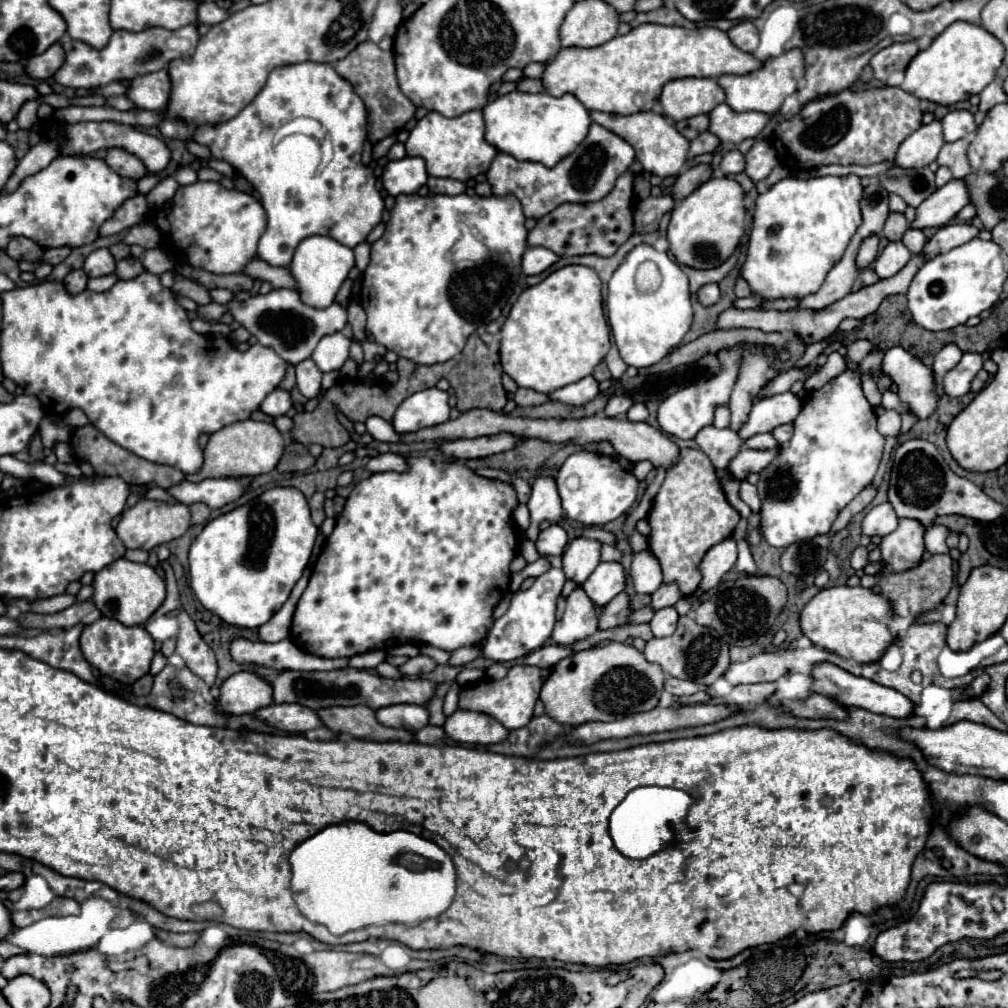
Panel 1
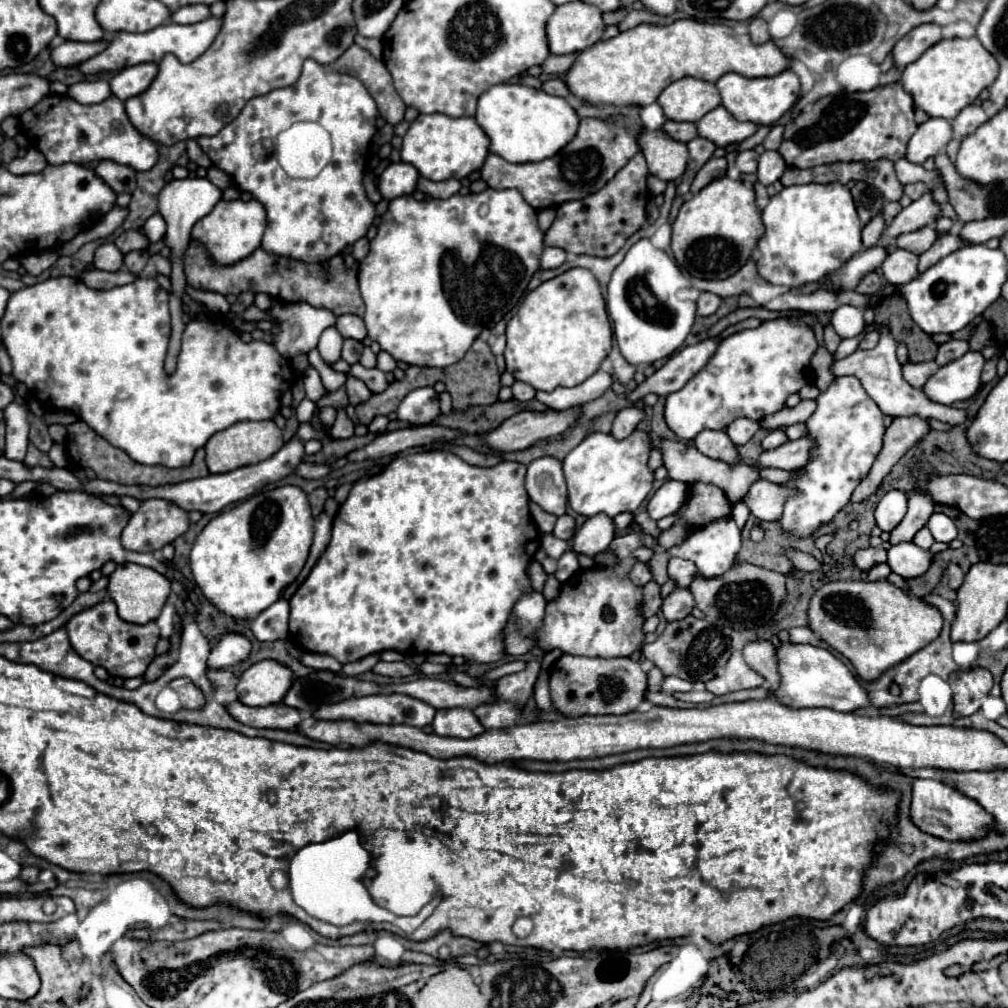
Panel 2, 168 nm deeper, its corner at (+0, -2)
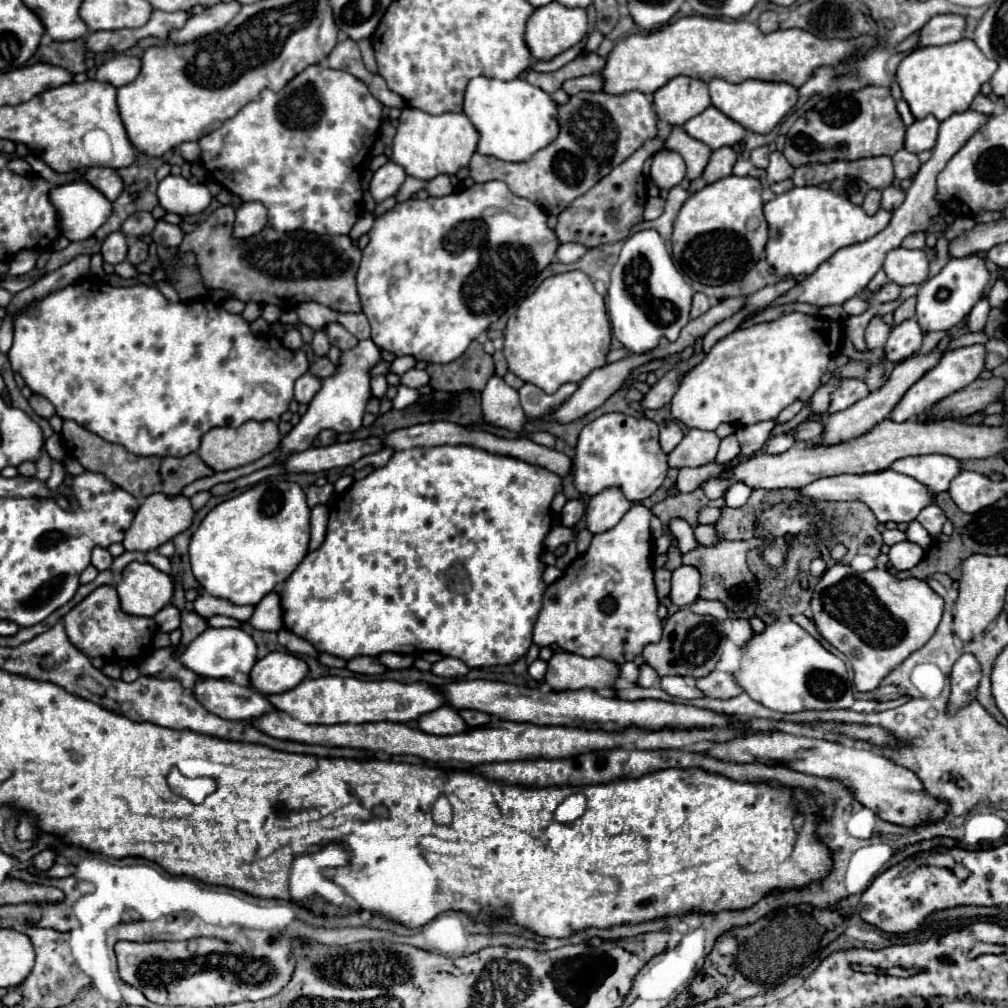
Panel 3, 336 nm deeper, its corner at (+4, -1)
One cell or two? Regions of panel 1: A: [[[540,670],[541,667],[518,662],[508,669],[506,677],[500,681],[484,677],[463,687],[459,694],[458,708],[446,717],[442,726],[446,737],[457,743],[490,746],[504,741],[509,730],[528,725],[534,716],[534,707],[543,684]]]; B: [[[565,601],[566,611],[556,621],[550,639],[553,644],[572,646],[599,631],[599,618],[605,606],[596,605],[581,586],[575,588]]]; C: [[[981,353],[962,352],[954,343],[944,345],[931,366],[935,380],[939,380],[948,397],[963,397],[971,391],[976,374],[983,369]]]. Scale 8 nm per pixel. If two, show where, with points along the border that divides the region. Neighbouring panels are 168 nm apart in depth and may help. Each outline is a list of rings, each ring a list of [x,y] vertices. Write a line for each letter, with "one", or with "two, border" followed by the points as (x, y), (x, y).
A: two, border (458, 708), (489, 714), (508, 730)
B: one
C: two, border (963, 352), (956, 364), (941, 380)

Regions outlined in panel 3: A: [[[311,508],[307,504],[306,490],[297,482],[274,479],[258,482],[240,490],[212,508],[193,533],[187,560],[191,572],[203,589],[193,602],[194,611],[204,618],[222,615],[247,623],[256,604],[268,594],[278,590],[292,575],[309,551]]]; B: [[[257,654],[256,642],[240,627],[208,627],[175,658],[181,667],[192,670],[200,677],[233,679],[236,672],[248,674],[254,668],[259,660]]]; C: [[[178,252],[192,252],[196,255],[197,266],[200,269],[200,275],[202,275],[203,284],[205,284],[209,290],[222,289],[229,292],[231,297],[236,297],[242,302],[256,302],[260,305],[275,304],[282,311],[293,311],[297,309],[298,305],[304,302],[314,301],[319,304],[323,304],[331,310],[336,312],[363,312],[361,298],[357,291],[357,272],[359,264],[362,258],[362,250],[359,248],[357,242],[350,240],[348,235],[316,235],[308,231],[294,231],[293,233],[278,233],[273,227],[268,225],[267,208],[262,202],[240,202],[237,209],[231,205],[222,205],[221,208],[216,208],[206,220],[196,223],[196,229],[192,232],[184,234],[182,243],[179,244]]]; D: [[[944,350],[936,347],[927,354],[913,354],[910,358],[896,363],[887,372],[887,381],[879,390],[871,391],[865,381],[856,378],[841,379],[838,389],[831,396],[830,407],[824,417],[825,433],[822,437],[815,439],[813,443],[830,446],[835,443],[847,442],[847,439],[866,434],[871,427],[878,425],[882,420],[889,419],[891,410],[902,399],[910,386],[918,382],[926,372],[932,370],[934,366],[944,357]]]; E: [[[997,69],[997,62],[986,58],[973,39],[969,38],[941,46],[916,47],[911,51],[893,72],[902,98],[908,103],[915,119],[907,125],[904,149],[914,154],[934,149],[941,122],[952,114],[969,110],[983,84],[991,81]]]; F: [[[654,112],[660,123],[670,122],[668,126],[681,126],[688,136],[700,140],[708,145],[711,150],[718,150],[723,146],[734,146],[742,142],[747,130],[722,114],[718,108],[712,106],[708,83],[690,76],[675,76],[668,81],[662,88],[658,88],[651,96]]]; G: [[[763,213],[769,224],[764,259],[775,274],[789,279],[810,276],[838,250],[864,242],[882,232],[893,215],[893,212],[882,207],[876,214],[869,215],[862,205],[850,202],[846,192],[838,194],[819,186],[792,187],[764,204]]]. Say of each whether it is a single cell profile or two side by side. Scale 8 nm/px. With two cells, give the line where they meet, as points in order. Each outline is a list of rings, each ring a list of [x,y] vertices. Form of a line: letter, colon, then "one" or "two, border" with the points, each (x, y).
A: two, border (203, 592), (227, 599), (238, 605), (250, 604), (254, 607)
B: one
C: two, border (235, 209), (232, 233), (236, 237), (247, 237), (267, 225)
D: two, border (870, 390), (864, 397), (845, 409), (826, 416)
E: two, border (915, 119), (920, 119), (930, 114), (940, 123)
F: two, border (711, 105), (695, 115), (680, 125)
G: one

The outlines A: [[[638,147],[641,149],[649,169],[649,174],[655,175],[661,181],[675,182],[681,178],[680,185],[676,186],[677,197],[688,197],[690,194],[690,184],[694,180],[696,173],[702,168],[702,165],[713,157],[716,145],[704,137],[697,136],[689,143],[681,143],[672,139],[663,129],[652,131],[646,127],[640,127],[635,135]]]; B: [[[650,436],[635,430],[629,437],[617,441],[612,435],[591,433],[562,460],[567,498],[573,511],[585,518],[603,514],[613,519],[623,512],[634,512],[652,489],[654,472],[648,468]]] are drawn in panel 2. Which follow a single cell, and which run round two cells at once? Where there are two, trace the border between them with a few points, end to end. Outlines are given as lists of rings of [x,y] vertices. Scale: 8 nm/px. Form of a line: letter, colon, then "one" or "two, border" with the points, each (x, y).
A: two, border (687, 144), (688, 159), (680, 175), (681, 177)
B: one

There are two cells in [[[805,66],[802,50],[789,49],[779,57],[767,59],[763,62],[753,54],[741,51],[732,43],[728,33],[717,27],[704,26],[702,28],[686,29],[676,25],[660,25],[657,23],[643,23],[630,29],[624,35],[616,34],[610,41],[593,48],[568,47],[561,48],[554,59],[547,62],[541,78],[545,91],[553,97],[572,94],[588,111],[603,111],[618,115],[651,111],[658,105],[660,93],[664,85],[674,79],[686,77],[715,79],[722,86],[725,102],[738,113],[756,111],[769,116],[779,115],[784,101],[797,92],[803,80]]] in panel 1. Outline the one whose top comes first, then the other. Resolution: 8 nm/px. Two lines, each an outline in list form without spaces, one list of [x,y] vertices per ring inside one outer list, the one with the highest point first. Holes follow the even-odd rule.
[[[643,23],[624,35],[616,34],[610,41],[593,48],[561,48],[554,59],[547,62],[541,78],[545,91],[553,97],[572,94],[588,111],[603,111],[618,115],[651,111],[658,105],[664,85],[686,77],[719,79],[722,75],[746,75],[762,68],[764,62],[753,54],[741,51],[732,43],[728,33],[717,27],[686,29],[676,25]]]
[[[789,49],[779,57],[767,59],[762,68],[747,73],[746,75],[722,75],[717,79],[725,94],[725,102],[738,113],[756,111],[769,116],[779,115],[779,110],[784,101],[797,92],[803,80],[805,66],[802,50]]]

